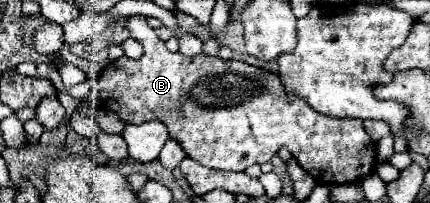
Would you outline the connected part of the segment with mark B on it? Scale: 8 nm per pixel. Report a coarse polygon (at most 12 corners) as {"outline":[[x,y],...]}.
{"outline":[[170,53],[98,77],[124,123],[158,119],[200,165],[244,171],[282,147],[318,183],[374,171],[362,119],[286,95],[276,73]]}

